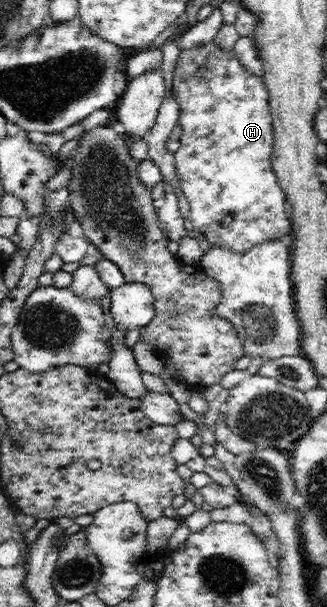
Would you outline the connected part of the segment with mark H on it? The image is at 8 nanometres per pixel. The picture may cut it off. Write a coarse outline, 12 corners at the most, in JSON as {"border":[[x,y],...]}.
{"border":[[183,52],[174,153],[193,229],[291,242],[261,77]]}

